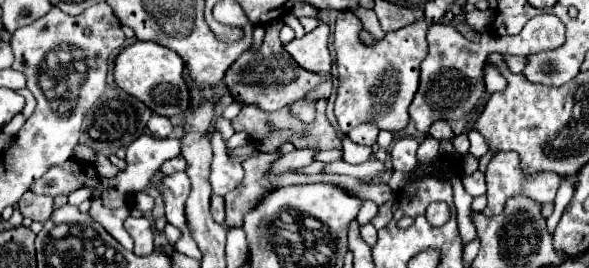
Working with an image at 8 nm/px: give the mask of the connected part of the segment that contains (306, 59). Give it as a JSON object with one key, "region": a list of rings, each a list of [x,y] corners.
{"region":[[[320,23],[314,31],[306,33],[302,39],[286,43],[286,51],[306,71],[328,73],[332,67],[332,59],[328,53],[328,25]]]}

